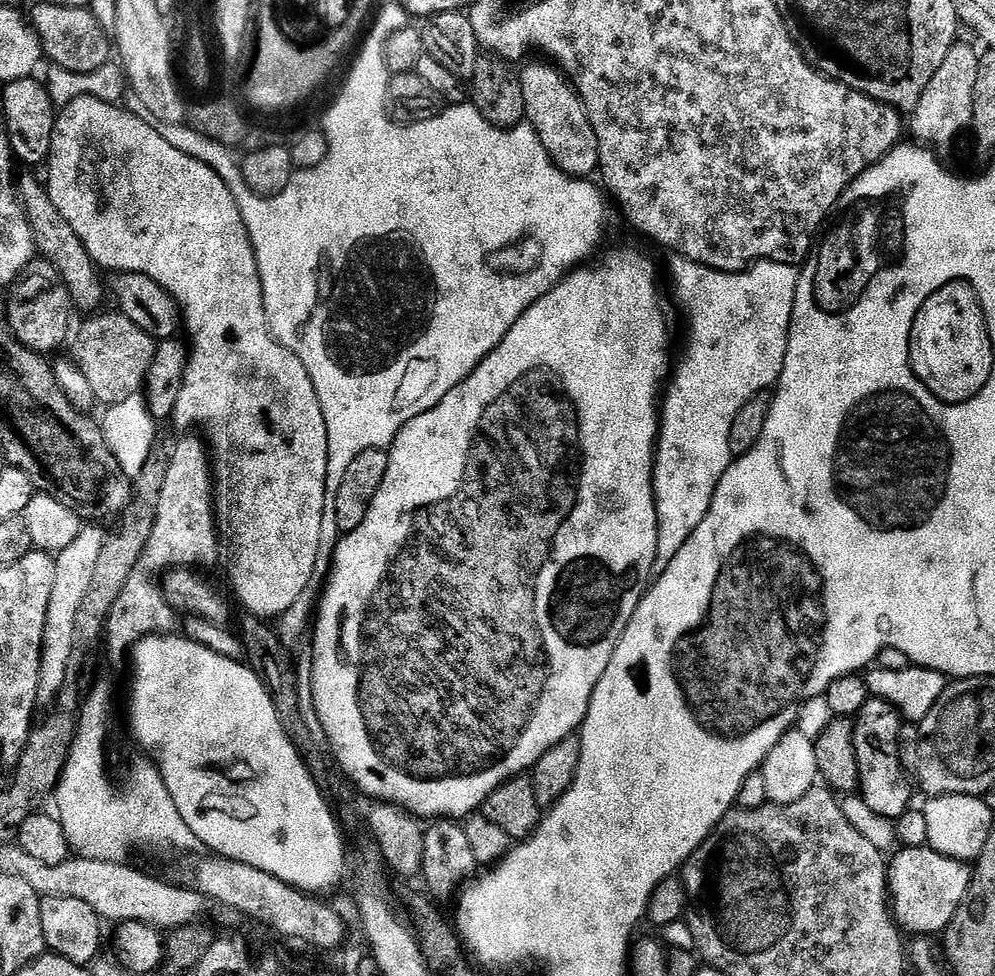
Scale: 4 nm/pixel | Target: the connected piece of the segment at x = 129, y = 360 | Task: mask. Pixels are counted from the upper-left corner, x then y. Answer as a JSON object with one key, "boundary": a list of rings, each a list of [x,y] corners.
{"boundary":[[[119,310],[112,312],[101,311],[99,314],[92,314],[88,321],[75,329],[74,339],[71,341],[72,353],[71,359],[75,361],[82,374],[86,376],[86,381],[90,382],[90,388],[96,395],[97,401],[101,405],[111,406],[118,403],[124,403],[131,395],[141,394],[144,380],[148,377],[150,362],[156,353],[157,341],[148,336],[138,326],[134,325],[130,319],[126,318]]]}

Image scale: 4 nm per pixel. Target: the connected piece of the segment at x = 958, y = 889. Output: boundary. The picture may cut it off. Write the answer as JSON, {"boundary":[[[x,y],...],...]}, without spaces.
{"boundary":[[[921,846],[921,848],[902,848],[887,861],[890,911],[897,925],[905,933],[912,932],[911,935],[913,937],[935,937],[937,934],[944,932],[948,923],[954,918],[959,904],[967,896],[972,868],[965,861],[944,856],[942,853],[935,852],[933,848],[927,846]]]}

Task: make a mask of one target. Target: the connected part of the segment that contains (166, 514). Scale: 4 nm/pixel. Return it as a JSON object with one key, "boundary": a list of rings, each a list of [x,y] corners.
{"boundary":[[[199,438],[177,442],[157,493],[155,525],[144,553],[132,572],[140,572],[140,580],[155,581],[156,575],[176,567],[214,567],[222,558],[220,535],[215,519],[214,478],[210,456]]]}

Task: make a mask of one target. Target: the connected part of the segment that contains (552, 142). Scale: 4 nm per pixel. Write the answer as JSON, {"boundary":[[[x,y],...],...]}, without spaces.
{"boundary":[[[543,63],[530,64],[519,75],[525,119],[538,134],[548,156],[564,173],[576,179],[591,177],[599,167],[600,148],[583,100],[559,67]]]}

